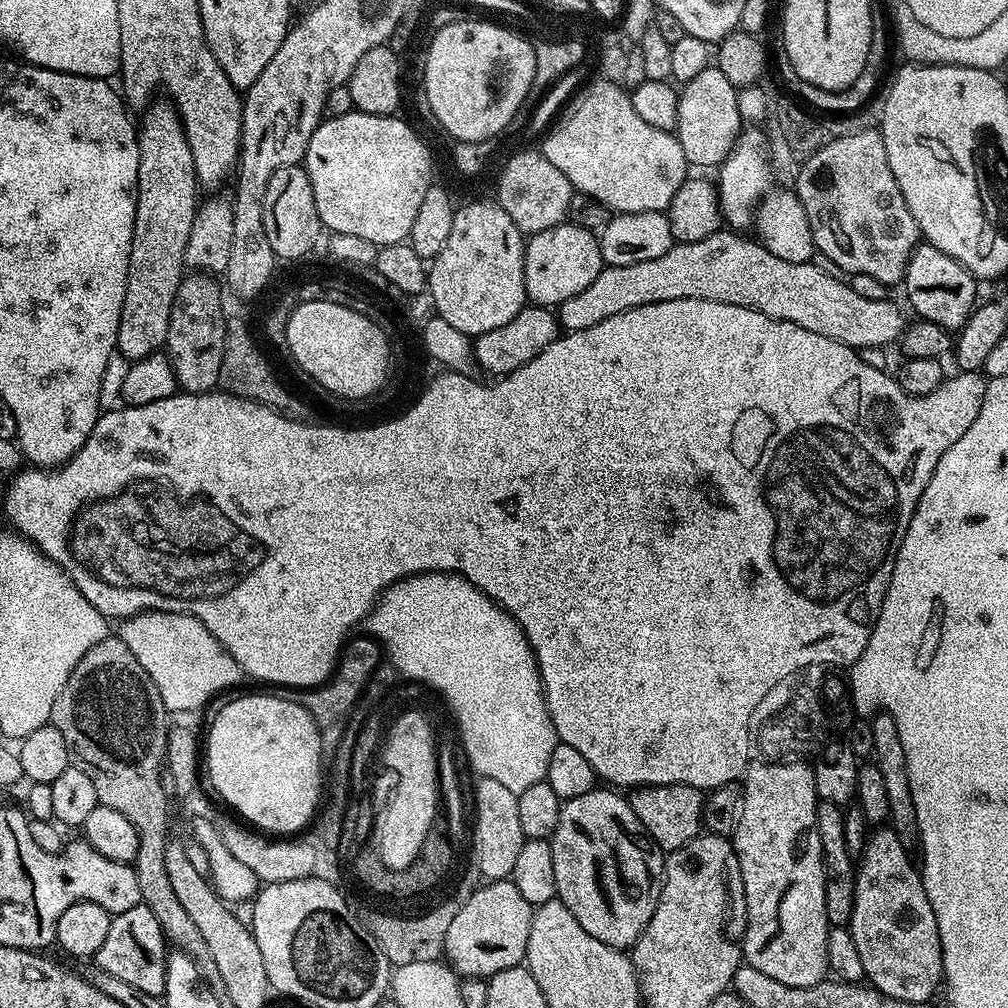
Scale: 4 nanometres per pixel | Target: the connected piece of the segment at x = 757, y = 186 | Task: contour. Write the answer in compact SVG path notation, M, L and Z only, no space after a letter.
M745 127L736 137L736 145L726 159L718 165L718 191L720 193L720 214L723 223L732 230L751 229L760 201L773 190L772 164L768 161L768 148L764 136L756 128Z

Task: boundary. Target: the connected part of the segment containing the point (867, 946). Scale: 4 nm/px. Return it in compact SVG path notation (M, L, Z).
M880 826L867 837L864 848L854 864L856 889L854 890L854 914L852 915L852 937L862 957L862 970L867 983L883 995L901 999L902 1002L916 1002L927 1005L932 995L937 995L942 984L942 946L938 938L938 922L926 898L924 881L920 879L920 869L908 857L901 835L891 827Z

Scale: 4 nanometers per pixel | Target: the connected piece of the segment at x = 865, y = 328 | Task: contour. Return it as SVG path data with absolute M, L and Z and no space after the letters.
M721 230L710 234L710 238L702 238L702 242L673 243L662 258L650 258L650 262L634 262L634 266L604 267L582 290L582 294L574 294L574 298L566 298L566 302L558 305L558 319L564 332L590 330L598 322L606 318L614 318L614 314L622 314L626 310L634 310L638 306L650 306L654 302L670 302L698 298L726 302L730 306L746 306L758 310L775 320L794 322L794 326L802 326L802 330L814 330L814 334L822 334L822 338L834 338L834 342L842 342L857 350L864 348L884 348L901 339L906 332L904 312L891 299L871 300L854 294L851 283L840 276L826 274L814 262L799 264L778 258L764 245L755 239L746 240L745 235L732 230Z

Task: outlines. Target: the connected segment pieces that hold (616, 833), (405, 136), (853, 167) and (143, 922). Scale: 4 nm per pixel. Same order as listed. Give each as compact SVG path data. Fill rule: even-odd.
M597 786L589 790L586 794L581 794L578 798L570 798L563 801L560 805L560 813L558 814L558 826L554 830L552 839L552 853L554 854L554 882L556 883L557 897L568 907L570 914L574 914L574 918L578 918L578 923L582 925L582 930L586 930L586 934L591 934L594 938L598 938L598 942L606 942L606 946L611 948L619 948L621 950L631 949L642 933L647 928L647 924L651 920L651 916L658 906L661 883L664 878L665 853L656 847L656 844L645 832L642 822L638 822L638 818L634 814L634 810L628 805L627 799L619 791L613 790L608 786Z
M355 110L341 116L328 116L321 119L320 125L308 143L308 149L302 161L302 167L308 172L310 186L314 190L314 206L318 206L321 225L332 234L355 234L357 238L366 238L366 242L374 242L377 246L385 244L402 244L411 237L414 218L418 218L418 210L422 207L422 198L426 198L426 190L433 187L432 156L428 153L426 145L420 141L420 136L404 120L399 120L399 115L375 116Z
M879 131L829 139L799 167L794 193L805 208L815 251L830 258L841 273L870 274L883 284L899 285L921 234L898 190Z
M141 902L130 910L113 915L110 931L102 946L98 946L94 963L101 972L122 978L122 982L130 982L130 986L138 986L138 990L146 990L146 994L163 997L169 951L158 918L154 918L154 914Z

